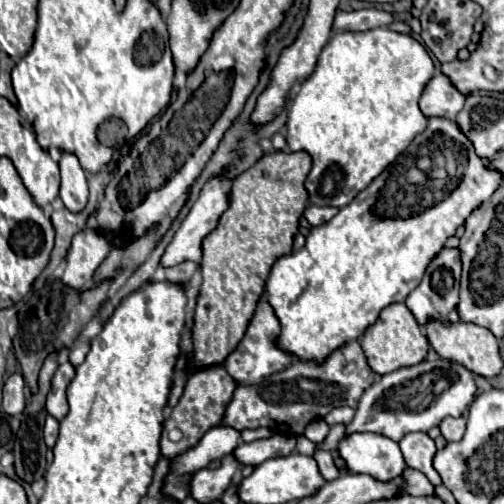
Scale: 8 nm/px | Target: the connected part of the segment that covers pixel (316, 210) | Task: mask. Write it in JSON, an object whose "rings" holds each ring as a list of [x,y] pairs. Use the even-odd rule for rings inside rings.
{"rings":[[[310,205],[310,207],[306,207],[304,217],[308,219],[310,225],[316,227],[316,225],[322,225],[322,223],[330,221],[336,213],[338,213],[336,207],[318,207],[318,205]]]}

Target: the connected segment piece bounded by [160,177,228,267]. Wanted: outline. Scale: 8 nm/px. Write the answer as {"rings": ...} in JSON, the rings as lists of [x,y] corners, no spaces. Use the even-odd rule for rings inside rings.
{"rings":[[[212,177],[204,185],[198,201],[190,209],[188,217],[182,221],[180,229],[174,233],[174,239],[168,243],[168,247],[160,259],[160,267],[174,267],[174,265],[180,265],[184,261],[200,261],[202,259],[202,239],[216,227],[220,215],[228,207],[228,193],[222,189],[222,183],[224,183],[222,177]]]}

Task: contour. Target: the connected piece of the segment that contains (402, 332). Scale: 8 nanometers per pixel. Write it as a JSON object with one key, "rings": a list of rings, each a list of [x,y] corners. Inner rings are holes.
{"rings":[[[392,303],[392,305],[388,305],[380,313],[378,321],[366,329],[366,333],[362,335],[360,345],[362,345],[362,351],[364,351],[366,359],[368,359],[368,365],[378,375],[392,373],[392,371],[396,371],[400,367],[418,365],[420,361],[424,361],[424,357],[428,353],[428,339],[422,333],[420,325],[416,323],[416,319],[410,313],[410,309],[404,303]]]}

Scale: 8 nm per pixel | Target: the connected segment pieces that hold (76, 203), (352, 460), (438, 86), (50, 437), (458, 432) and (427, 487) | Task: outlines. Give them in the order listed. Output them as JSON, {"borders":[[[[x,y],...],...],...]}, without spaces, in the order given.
{"borders":[[[[62,153],[60,173],[62,173],[60,199],[72,213],[80,213],[88,203],[88,185],[86,185],[86,175],[76,155]]],[[[354,433],[336,449],[348,463],[350,473],[368,473],[380,481],[402,475],[404,457],[396,441],[376,433]]],[[[436,73],[424,87],[424,93],[420,97],[420,111],[426,117],[456,119],[458,111],[464,107],[464,99],[466,97],[444,73]]],[[[48,415],[46,417],[46,425],[44,425],[44,441],[52,449],[54,443],[56,443],[56,439],[58,439],[58,421]]],[[[466,415],[446,417],[446,419],[440,423],[440,431],[442,431],[442,435],[444,435],[446,441],[460,441],[460,437],[462,437],[464,431],[466,431]]],[[[408,467],[404,471],[404,479],[406,479],[404,493],[410,493],[412,496],[427,496],[434,493],[435,487],[428,481],[428,477],[416,469]]]]}

